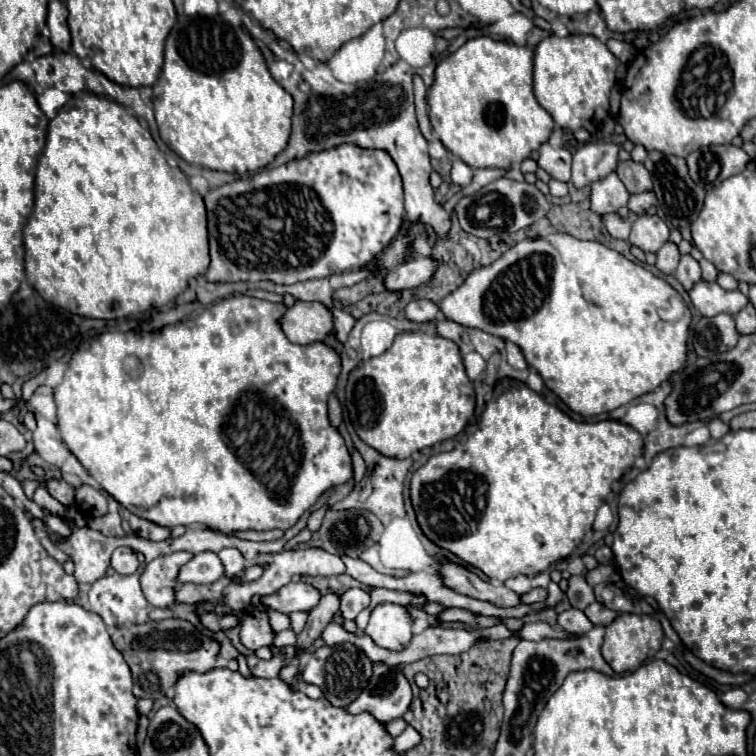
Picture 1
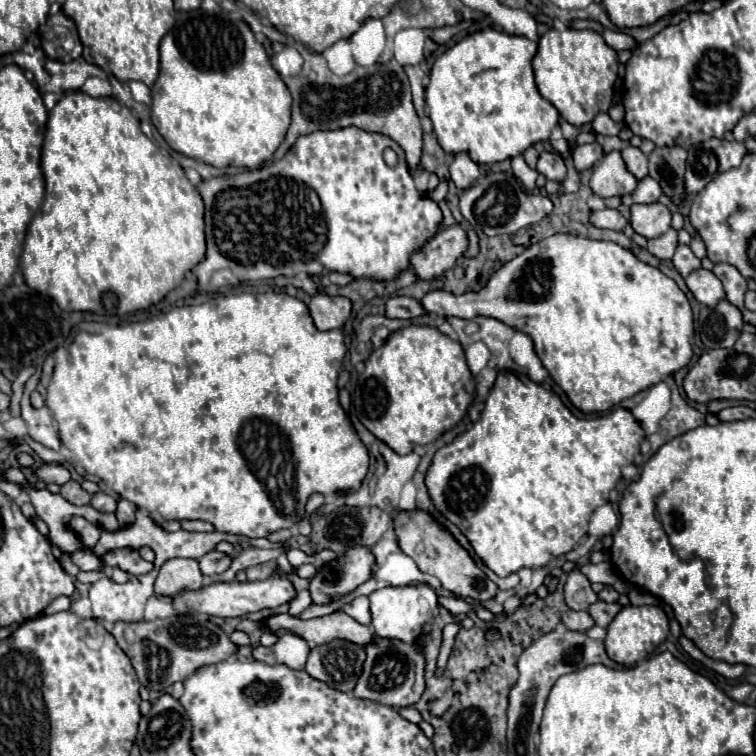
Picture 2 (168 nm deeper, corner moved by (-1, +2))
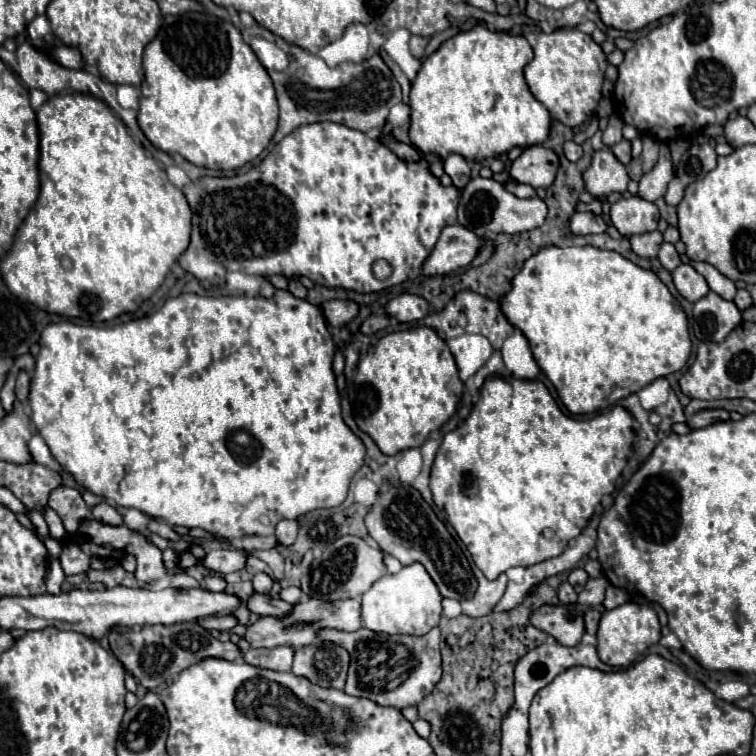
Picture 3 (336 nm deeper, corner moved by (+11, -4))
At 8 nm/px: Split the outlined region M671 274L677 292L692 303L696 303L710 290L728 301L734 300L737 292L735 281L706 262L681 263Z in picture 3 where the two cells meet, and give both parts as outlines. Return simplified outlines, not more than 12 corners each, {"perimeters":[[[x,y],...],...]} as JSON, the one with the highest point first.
{"perimeters":[[[691,262],[712,292],[728,301],[737,292],[735,281],[709,263]],[[692,264],[671,271],[677,292],[696,303],[711,290]]]}

